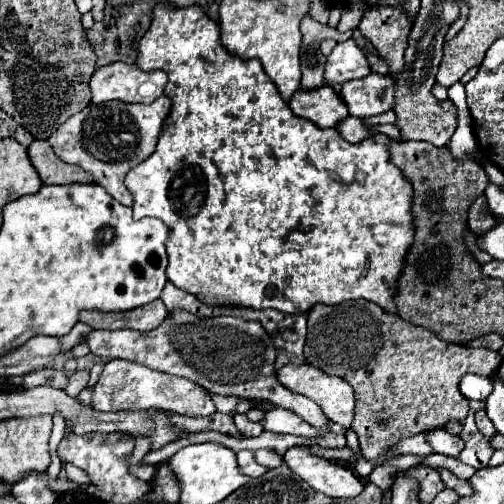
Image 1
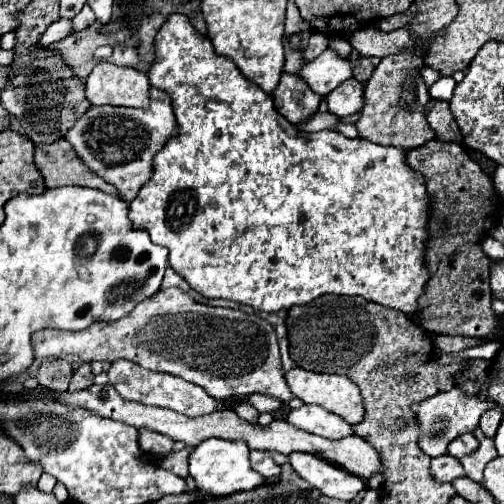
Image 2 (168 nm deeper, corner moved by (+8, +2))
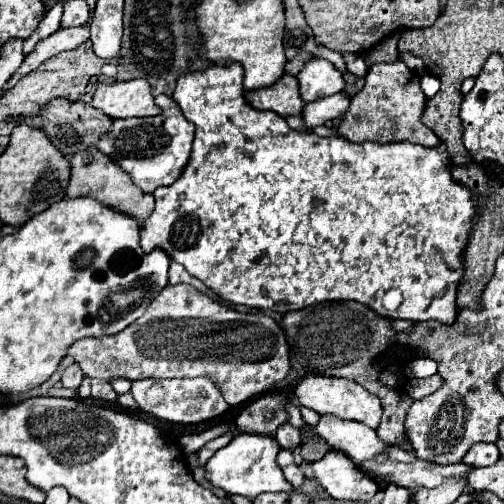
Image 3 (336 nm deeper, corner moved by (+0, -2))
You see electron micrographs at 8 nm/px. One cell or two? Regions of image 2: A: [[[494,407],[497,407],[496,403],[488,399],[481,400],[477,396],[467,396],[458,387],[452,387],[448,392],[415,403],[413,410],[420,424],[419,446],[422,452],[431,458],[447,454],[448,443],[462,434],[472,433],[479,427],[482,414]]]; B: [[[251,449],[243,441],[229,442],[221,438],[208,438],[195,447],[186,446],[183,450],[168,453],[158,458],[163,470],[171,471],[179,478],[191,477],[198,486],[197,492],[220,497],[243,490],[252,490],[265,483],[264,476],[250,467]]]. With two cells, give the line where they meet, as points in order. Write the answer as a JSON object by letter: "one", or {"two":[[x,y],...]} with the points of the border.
{"A":"one","B":{"two":[[194,447],[187,456],[189,476]]}}

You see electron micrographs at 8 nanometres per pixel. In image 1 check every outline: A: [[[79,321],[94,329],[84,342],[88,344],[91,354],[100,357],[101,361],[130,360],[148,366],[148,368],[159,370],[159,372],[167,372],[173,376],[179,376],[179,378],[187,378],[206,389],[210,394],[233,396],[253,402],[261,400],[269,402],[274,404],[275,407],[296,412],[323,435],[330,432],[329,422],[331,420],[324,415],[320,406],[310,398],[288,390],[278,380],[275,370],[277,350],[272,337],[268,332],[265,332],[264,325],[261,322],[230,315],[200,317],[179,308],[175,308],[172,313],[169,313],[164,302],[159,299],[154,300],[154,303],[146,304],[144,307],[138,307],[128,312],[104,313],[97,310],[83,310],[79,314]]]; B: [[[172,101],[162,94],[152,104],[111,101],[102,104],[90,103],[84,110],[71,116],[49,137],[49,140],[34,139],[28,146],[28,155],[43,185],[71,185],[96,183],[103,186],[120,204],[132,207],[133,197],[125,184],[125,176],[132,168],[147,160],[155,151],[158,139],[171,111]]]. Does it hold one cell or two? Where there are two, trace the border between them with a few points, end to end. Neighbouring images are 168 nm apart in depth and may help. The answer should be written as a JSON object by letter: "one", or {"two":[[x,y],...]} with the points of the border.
{"A":{"two":[[168,312],[155,327],[145,331],[128,328],[115,330],[94,329]]},"B":{"two":[[48,141],[52,150],[58,156],[67,163],[79,165],[92,176],[94,182]]}}

